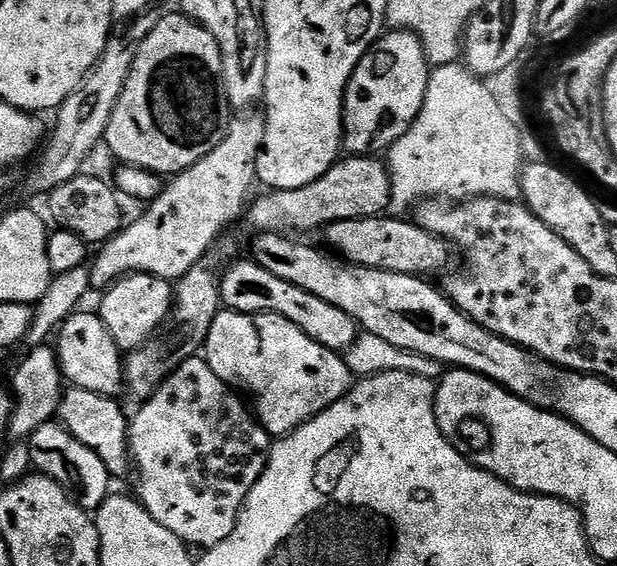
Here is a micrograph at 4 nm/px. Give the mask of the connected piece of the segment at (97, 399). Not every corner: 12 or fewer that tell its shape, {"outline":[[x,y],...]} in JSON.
{"outline":[[69,387],[59,423],[109,477],[130,472],[119,399]]}

